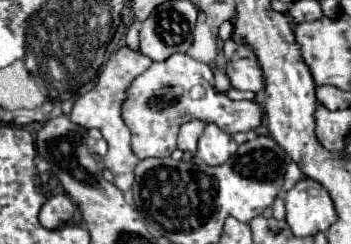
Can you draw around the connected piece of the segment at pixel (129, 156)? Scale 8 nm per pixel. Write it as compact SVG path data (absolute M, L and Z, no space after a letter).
M121 48L117 50L109 62L99 70L99 80L97 86L93 90L89 90L87 94L79 96L77 102L73 104L73 112L71 112L71 120L83 128L99 128L103 138L109 144L109 152L103 158L105 168L109 168L115 176L115 186L123 192L127 192L135 180L135 164L139 162L139 158L135 156L135 152L131 152L131 132L127 128L127 124L123 124L121 118L121 108L123 108L123 100L127 98L127 84L131 84L131 80L135 80L137 76L141 76L147 68L151 68L153 60L143 56L137 50L131 48Z

